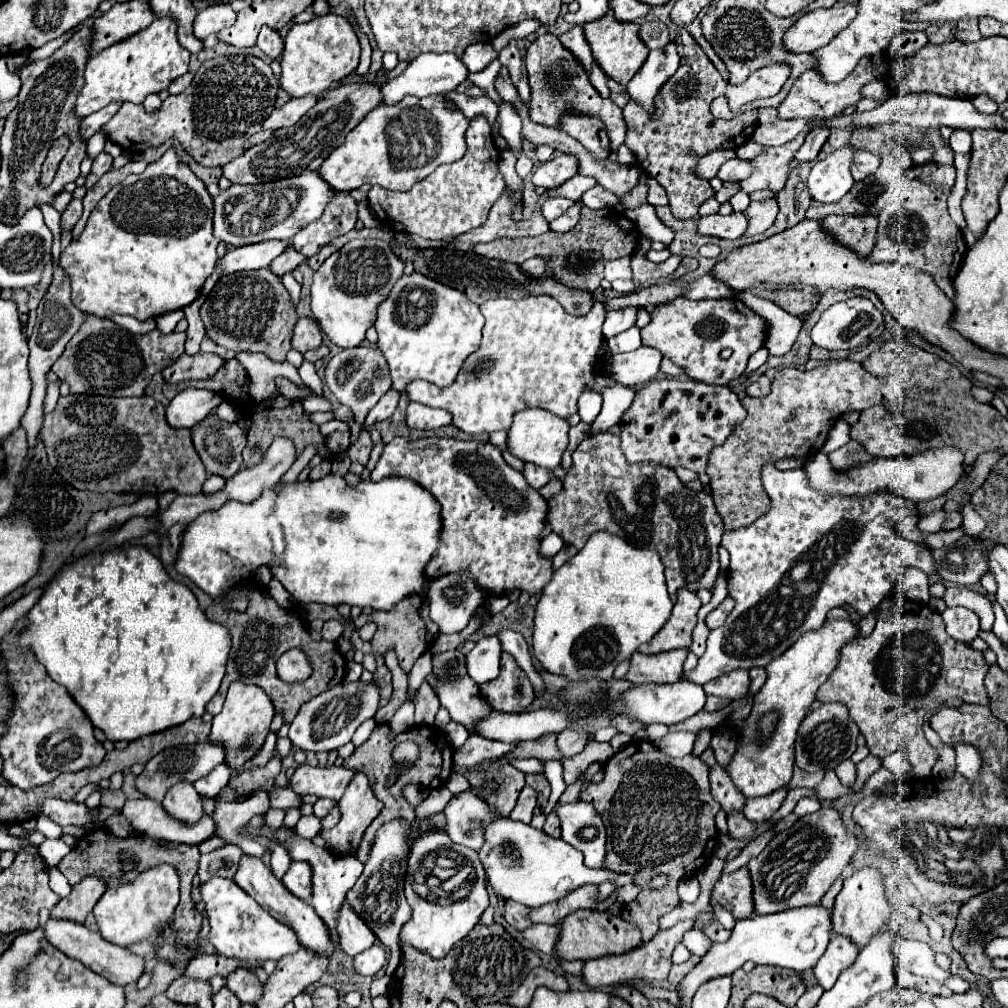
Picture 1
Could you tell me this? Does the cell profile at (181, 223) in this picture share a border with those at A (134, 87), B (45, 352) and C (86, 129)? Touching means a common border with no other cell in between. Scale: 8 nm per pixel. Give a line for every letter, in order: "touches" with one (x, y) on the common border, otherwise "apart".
A: apart
B: touches (68, 284)
C: apart

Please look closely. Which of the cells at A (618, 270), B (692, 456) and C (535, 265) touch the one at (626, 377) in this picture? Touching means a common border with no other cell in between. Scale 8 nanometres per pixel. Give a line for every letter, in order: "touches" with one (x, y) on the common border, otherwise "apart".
A: apart
B: touches (646, 382)
C: apart

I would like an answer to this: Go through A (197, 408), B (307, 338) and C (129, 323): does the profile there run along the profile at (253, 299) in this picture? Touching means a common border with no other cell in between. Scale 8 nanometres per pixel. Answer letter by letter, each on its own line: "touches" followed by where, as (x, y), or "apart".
A: apart
B: touches (293, 333)
C: apart

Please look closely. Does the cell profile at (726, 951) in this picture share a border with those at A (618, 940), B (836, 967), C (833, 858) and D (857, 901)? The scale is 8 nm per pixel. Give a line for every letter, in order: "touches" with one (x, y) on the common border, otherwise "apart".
A: apart
B: touches (823, 953)
C: touches (785, 909)
D: touches (830, 922)

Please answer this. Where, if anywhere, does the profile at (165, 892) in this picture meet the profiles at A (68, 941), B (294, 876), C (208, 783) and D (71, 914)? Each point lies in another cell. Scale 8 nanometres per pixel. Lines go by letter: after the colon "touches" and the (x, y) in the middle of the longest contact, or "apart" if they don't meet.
A: touches (109, 941)
B: apart
C: apart
D: touches (97, 901)

